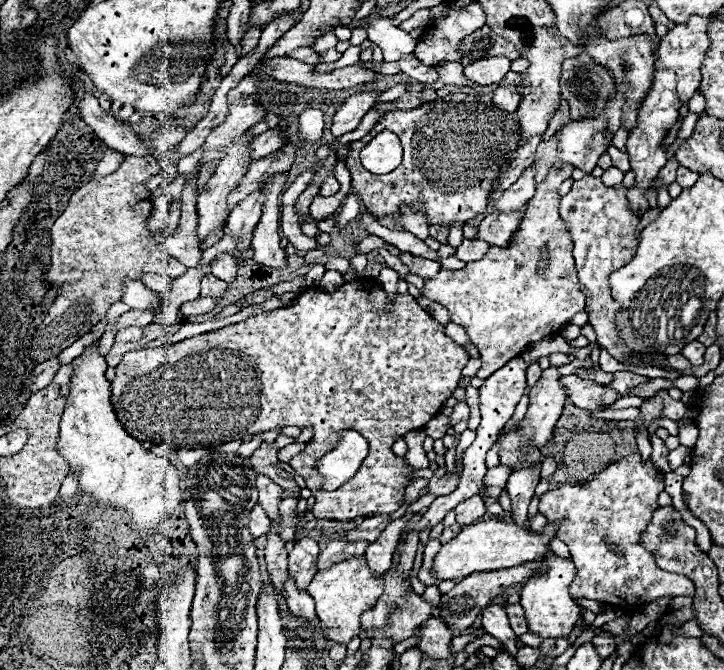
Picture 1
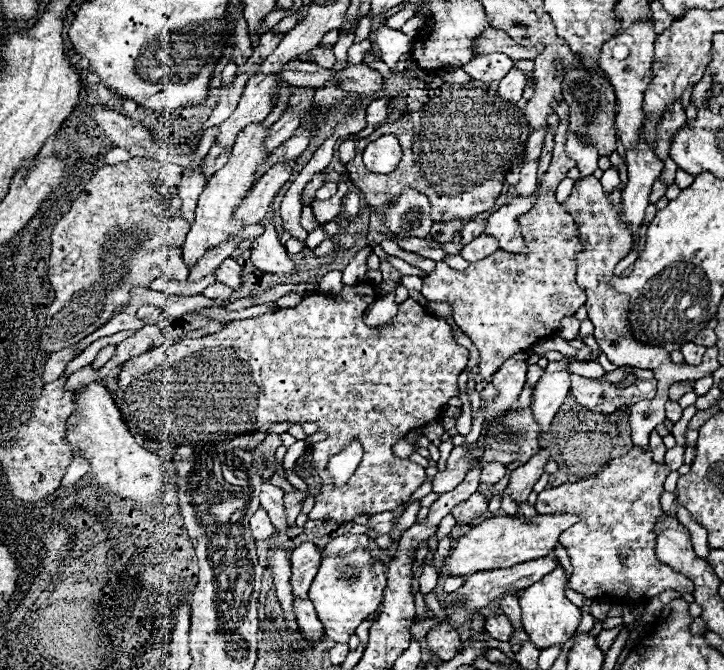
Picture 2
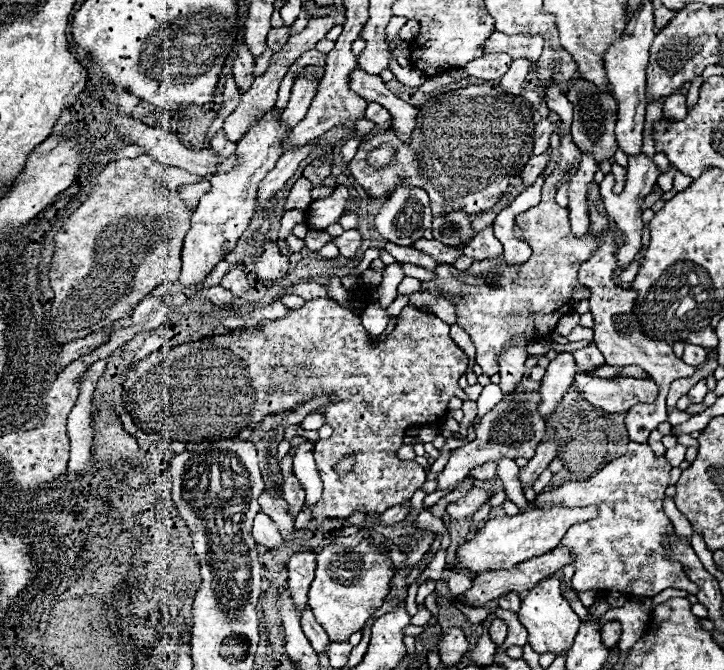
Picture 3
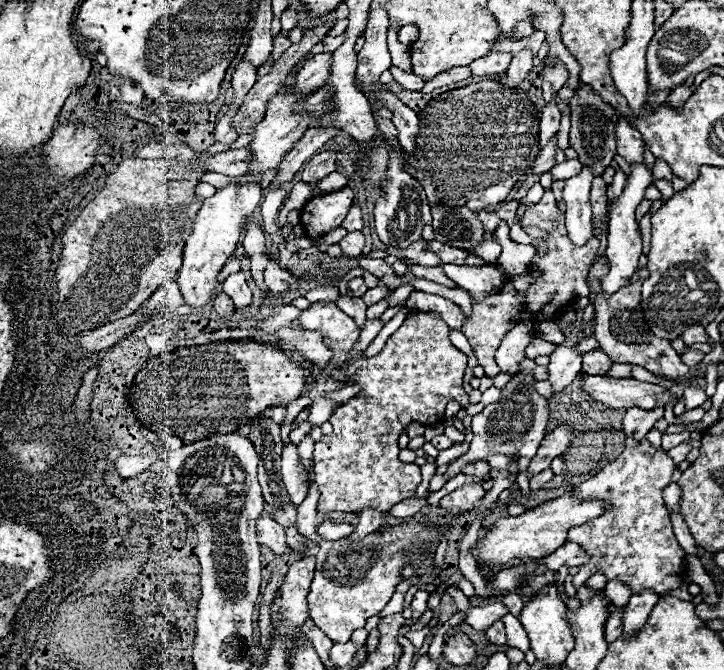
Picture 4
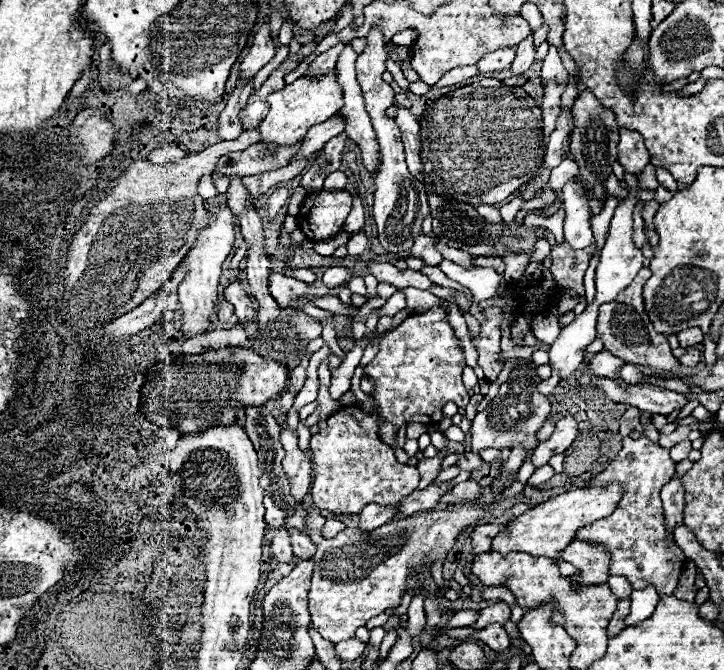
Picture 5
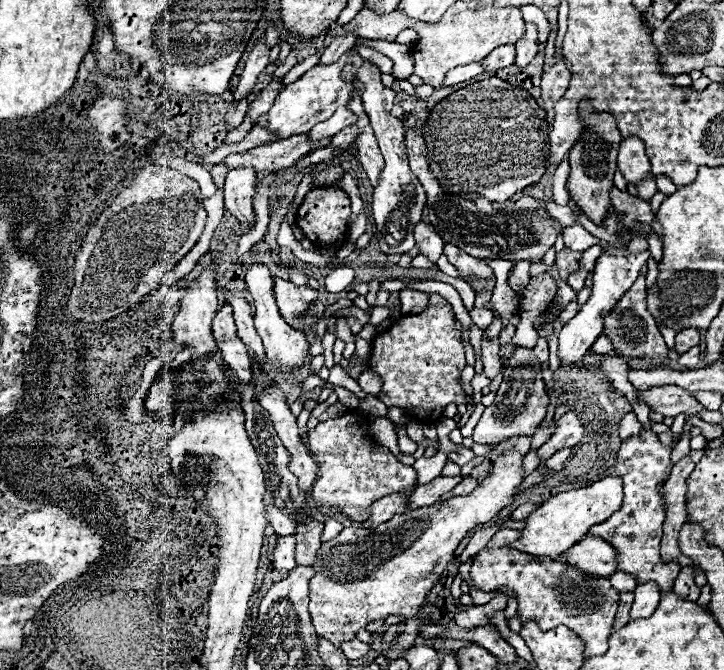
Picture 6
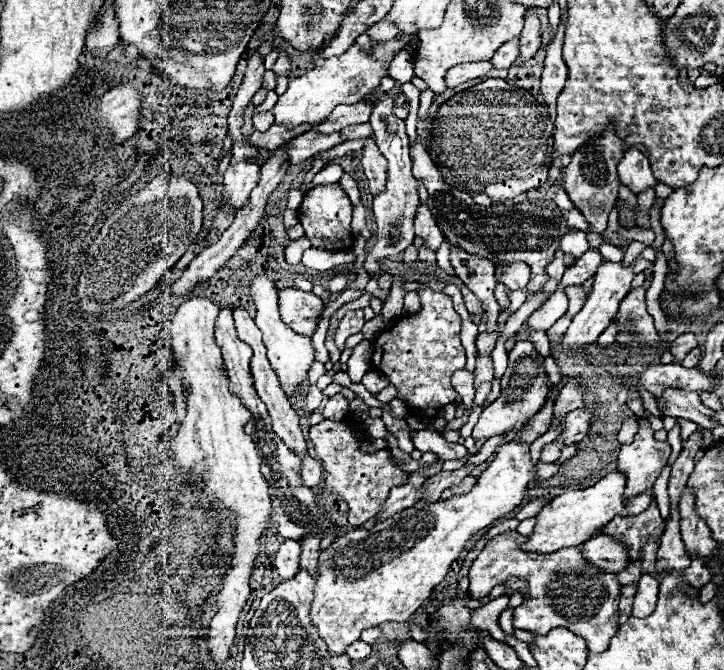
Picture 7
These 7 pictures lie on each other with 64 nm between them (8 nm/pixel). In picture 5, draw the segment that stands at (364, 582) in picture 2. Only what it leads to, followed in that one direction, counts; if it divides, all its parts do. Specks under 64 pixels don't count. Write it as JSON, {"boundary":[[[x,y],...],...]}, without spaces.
{"boundary":[[[480,494],[476,500],[448,504],[392,520],[372,532],[344,528],[338,536],[316,542],[316,566],[308,594],[312,626],[326,640],[338,644],[354,638],[356,628],[366,626],[370,618],[388,608],[400,606],[406,592],[412,592],[414,596],[422,594],[422,588],[408,588],[406,580],[412,574],[420,574],[422,570],[430,568],[436,560],[444,562],[456,538],[468,526],[474,526],[478,520],[490,516],[490,504],[492,502],[484,502],[484,496]]]}

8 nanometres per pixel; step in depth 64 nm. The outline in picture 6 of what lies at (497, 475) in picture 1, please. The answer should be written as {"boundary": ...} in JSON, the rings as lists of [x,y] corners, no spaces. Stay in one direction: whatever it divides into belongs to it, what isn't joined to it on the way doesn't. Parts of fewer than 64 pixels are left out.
{"boundary":[[[460,446],[460,450],[456,450],[456,452],[450,452],[450,454],[448,454],[448,458],[450,458],[450,460],[454,460],[456,464],[464,466],[466,462],[470,462],[470,460],[474,458],[474,454],[472,454],[472,450],[470,450],[470,448],[464,448],[464,446]]]}

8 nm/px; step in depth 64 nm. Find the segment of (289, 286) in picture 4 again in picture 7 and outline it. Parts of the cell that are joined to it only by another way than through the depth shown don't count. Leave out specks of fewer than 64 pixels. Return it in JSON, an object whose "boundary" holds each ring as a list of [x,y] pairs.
{"boundary":[[[284,288],[278,292],[278,296],[282,320],[302,336],[312,338],[322,314],[322,300],[310,292],[294,288]]]}

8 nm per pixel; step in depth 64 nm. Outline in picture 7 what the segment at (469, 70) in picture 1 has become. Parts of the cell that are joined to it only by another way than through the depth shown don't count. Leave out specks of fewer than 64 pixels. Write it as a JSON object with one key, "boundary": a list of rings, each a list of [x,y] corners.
{"boundary":[[[516,38],[516,40],[510,40],[508,44],[502,44],[502,48],[496,50],[490,62],[494,64],[494,68],[510,68],[516,62],[518,54],[520,54],[520,40]]]}

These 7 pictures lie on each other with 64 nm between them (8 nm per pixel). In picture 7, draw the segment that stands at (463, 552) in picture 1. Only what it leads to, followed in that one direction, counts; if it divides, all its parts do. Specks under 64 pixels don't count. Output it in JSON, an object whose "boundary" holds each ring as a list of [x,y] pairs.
{"boundary":[[[610,472],[604,476],[600,482],[596,482],[590,488],[584,490],[568,490],[566,494],[556,496],[550,504],[542,508],[542,512],[536,516],[536,528],[534,534],[526,544],[522,544],[522,550],[526,552],[538,552],[538,554],[550,554],[566,546],[580,546],[588,538],[596,536],[608,520],[614,520],[616,516],[626,516],[626,514],[636,514],[644,512],[654,500],[652,492],[644,492],[640,496],[628,498],[624,496],[624,484],[626,476],[622,472]]]}

